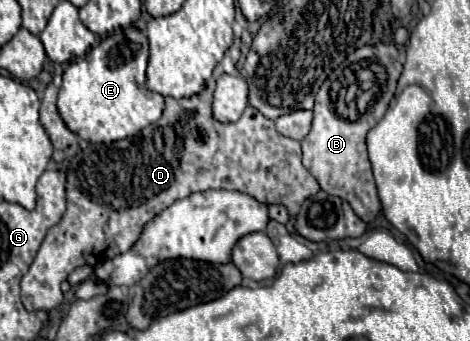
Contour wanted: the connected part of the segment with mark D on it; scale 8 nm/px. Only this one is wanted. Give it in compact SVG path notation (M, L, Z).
M236 38L225 53L222 61L215 67L213 76L200 94L190 98L166 98L166 108L156 126L144 128L138 136L110 142L110 144L92 144L82 142L82 150L68 162L66 168L66 212L62 220L52 226L30 266L22 278L22 304L28 312L34 310L52 310L62 304L62 280L74 268L96 266L104 260L110 260L118 254L128 252L140 238L142 230L150 220L154 220L162 210L172 206L176 200L190 196L192 192L204 190L236 190L256 198L262 204L284 204L290 216L296 216L302 202L314 196L320 186L314 176L302 166L300 142L282 136L274 120L260 114L256 108L246 106L238 122L220 124L214 122L211 114L212 96L217 77L223 73L236 74L236 63L241 55L240 39Z

